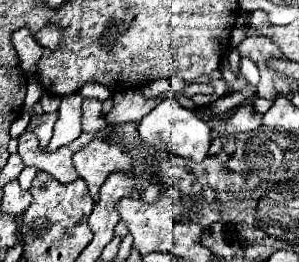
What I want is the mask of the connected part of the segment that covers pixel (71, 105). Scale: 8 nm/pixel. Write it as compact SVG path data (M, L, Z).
M69 94L61 98L59 116L53 128L53 136L43 148L45 152L57 152L61 146L71 144L81 134L81 102L83 98L79 94Z

